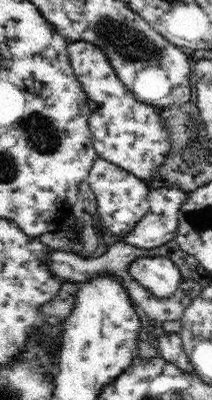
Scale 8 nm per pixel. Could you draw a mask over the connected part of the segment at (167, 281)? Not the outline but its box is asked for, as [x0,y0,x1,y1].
[129,255,180,299]

